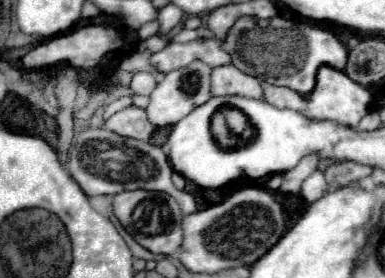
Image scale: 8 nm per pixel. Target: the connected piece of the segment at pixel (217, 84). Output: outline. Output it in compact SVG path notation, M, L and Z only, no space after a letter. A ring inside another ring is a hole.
M218 66L212 72L212 96L246 96L264 100L264 90L258 78L246 76L234 66Z

